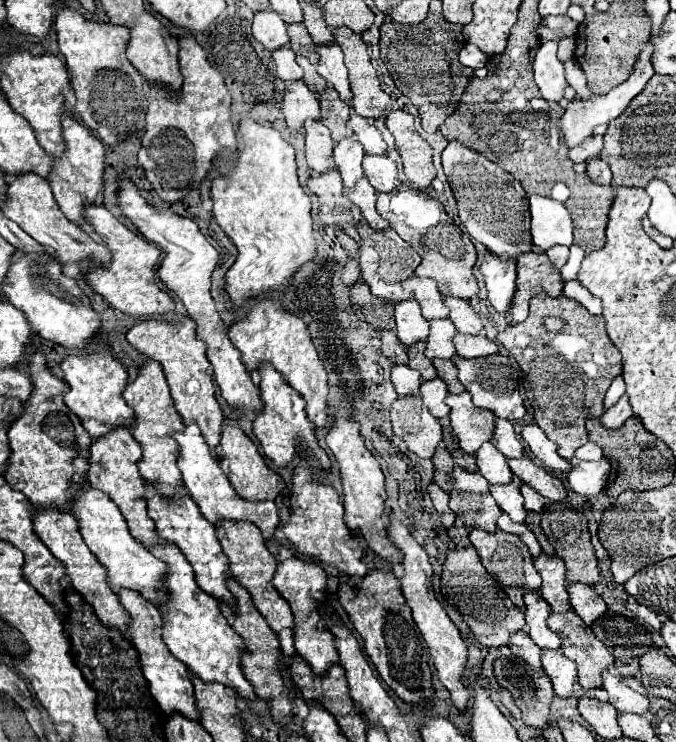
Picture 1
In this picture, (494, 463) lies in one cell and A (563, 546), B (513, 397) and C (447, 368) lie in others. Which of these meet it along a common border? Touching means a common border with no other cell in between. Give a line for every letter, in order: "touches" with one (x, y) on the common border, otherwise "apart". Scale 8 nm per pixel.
A: apart
B: apart
C: apart

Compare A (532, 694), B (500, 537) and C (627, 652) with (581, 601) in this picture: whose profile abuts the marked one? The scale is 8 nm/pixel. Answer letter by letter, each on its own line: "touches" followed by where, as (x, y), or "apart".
A: apart
B: apart
C: touches (606, 604)

